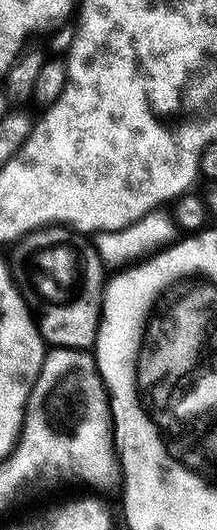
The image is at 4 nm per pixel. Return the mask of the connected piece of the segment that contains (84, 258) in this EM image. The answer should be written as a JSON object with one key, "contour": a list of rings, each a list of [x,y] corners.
{"contour":[[[52,245],[49,249],[36,249],[20,265],[18,284],[25,303],[31,309],[40,333],[49,346],[61,349],[91,350],[96,343],[96,330],[100,328],[100,315],[106,284],[106,266],[95,248],[79,253],[72,245]]]}

